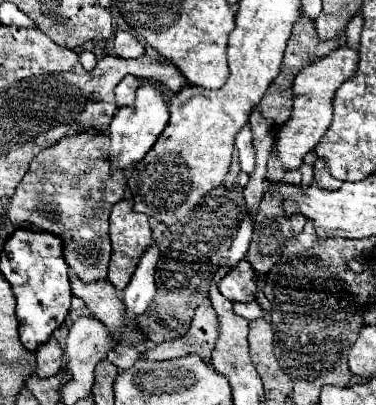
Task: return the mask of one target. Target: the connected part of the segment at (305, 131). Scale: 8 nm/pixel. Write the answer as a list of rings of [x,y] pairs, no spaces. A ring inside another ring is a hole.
[[[341,46],[335,52],[331,52],[325,58],[319,58],[317,62],[311,64],[309,70],[303,70],[293,84],[293,112],[291,118],[277,130],[275,136],[275,154],[277,160],[281,164],[283,170],[297,170],[303,164],[303,156],[307,152],[311,152],[321,136],[327,132],[329,124],[331,124],[331,116],[333,116],[333,94],[335,90],[349,80],[355,70],[357,70],[357,50],[349,48],[349,46]]]

